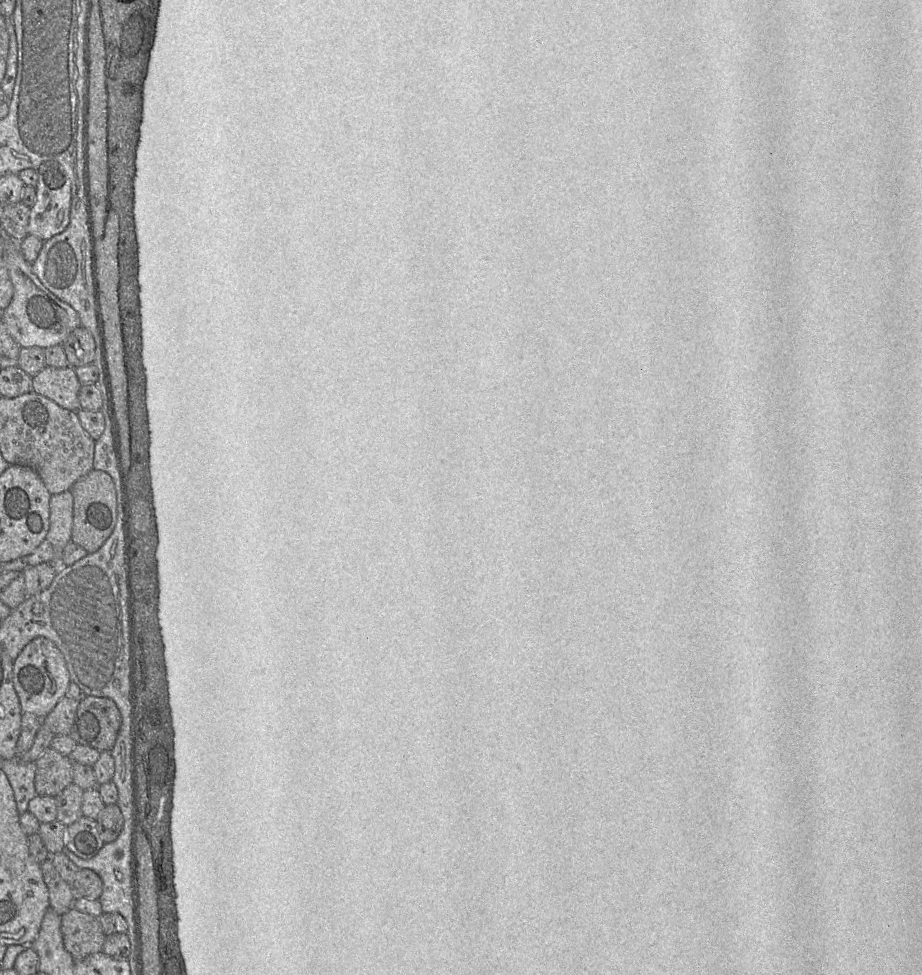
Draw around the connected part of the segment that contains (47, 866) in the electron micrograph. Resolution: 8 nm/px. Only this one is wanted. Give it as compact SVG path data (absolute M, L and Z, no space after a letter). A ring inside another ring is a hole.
M51 858L43 861L41 863L41 868L44 882L46 883L49 891L50 908L59 915L63 915L73 907L73 888L60 876L53 865Z

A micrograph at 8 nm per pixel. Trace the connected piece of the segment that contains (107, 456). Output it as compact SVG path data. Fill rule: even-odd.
M104 413L103 417L104 430L94 441L93 469L104 471L111 477L116 492L116 505L119 505L119 503L122 503L122 495L112 444L111 422L108 413Z

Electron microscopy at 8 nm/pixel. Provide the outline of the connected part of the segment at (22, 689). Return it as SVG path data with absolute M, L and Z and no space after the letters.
M45 637L31 640L13 661L13 685L22 712L29 712L43 719L66 695L70 683L64 656L57 646Z

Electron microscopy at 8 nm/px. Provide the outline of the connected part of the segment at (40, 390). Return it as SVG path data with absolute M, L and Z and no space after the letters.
M45 366L32 376L32 391L55 402L62 408L77 412L80 409L81 384L71 366Z

